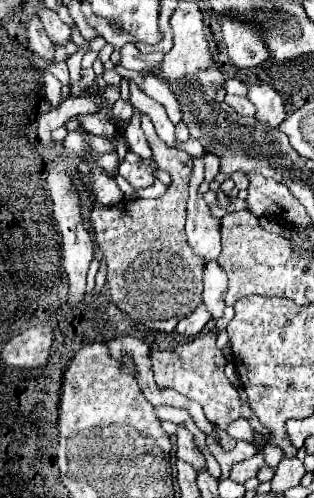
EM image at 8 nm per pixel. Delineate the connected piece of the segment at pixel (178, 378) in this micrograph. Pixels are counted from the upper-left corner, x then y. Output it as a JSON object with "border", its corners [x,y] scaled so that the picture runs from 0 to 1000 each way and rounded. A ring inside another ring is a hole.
{"border":[[[685,671],[634,675],[608,687],[557,695],[551,703],[481,703],[481,731],[494,747],[494,767],[513,779],[557,779],[570,791],[627,803],[646,815],[646,827],[672,851],[697,863],[717,863],[729,847],[755,843],[768,831],[755,783],[717,755],[717,719],[685,695]]]}

